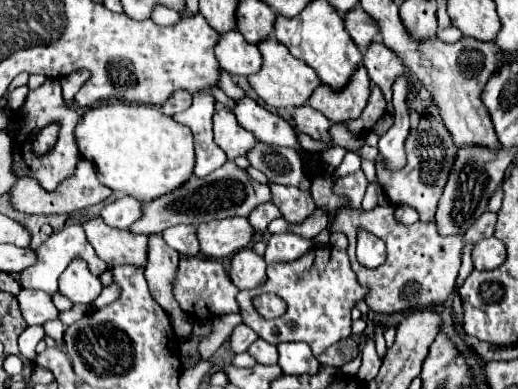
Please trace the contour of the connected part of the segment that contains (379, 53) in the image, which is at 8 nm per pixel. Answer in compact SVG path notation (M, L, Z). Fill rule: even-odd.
M377 42L367 48L367 52L363 56L363 66L369 72L371 82L381 88L381 92L387 100L387 112L391 112L393 110L393 104L391 104L393 82L399 76L409 76L409 68L403 64L403 60L393 50L389 50L387 46L377 44Z

